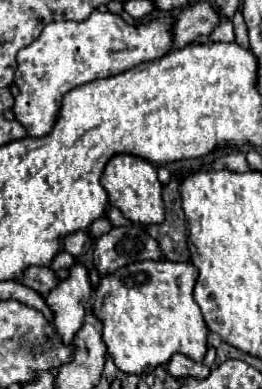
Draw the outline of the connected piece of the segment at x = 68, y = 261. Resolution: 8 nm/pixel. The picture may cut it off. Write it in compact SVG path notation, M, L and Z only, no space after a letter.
M59 252L57 256L55 256L55 260L51 262L51 270L61 270L61 268L69 268L71 264L73 264L73 256L71 254L67 254L67 252Z

